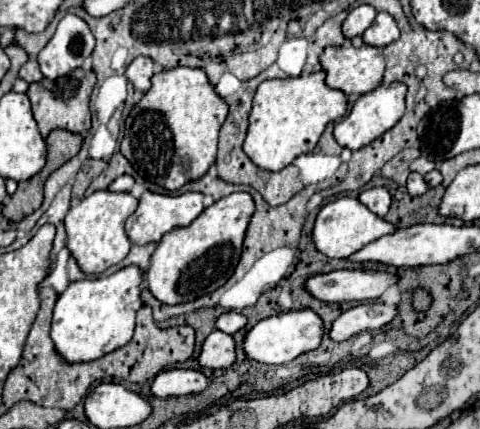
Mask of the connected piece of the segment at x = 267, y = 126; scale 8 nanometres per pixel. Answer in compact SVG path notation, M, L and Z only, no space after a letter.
M325 71L287 79L267 79L255 91L243 149L257 167L279 171L297 155L313 151L321 133L325 131L325 125L341 119L345 113L347 95L325 85Z

